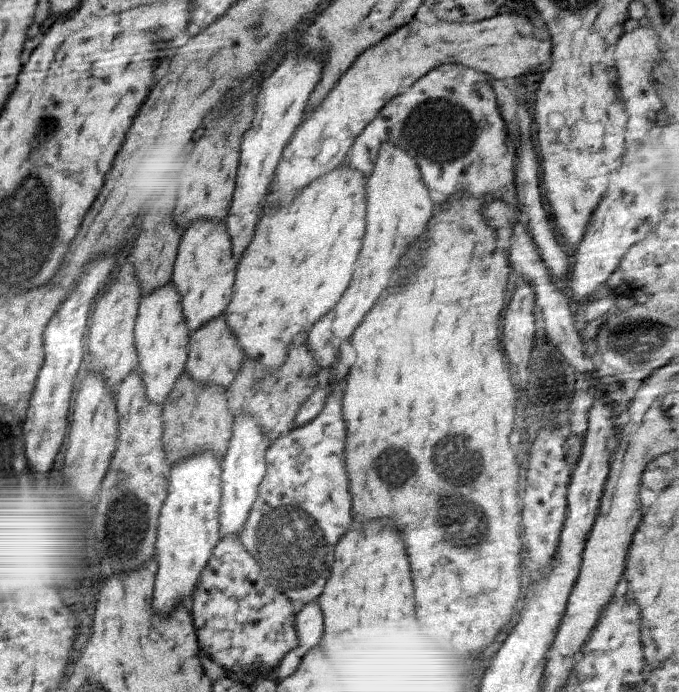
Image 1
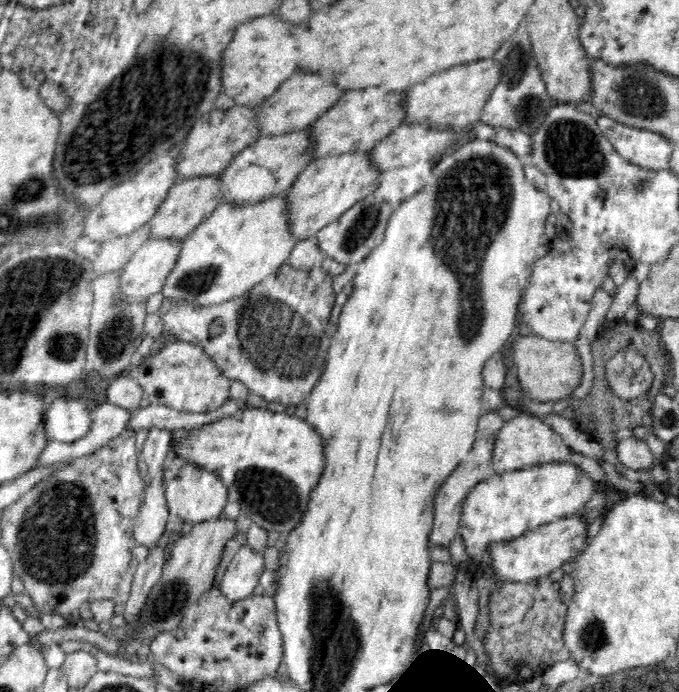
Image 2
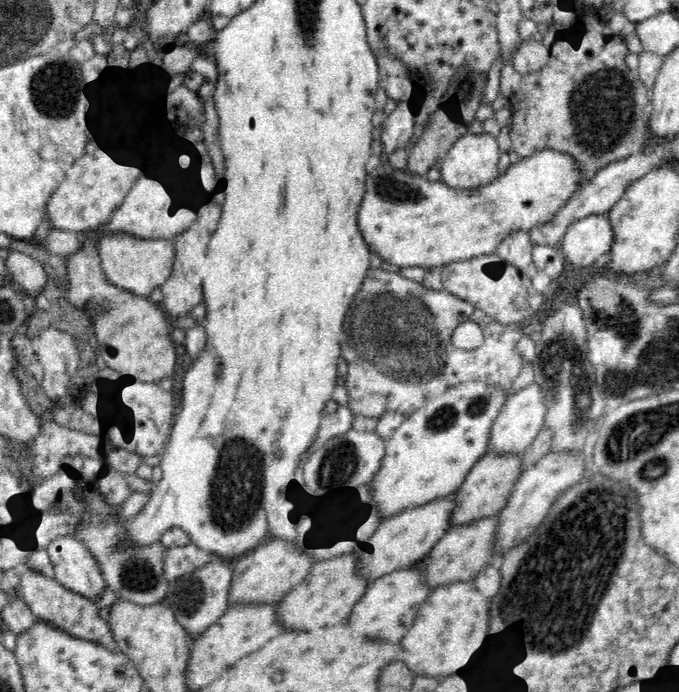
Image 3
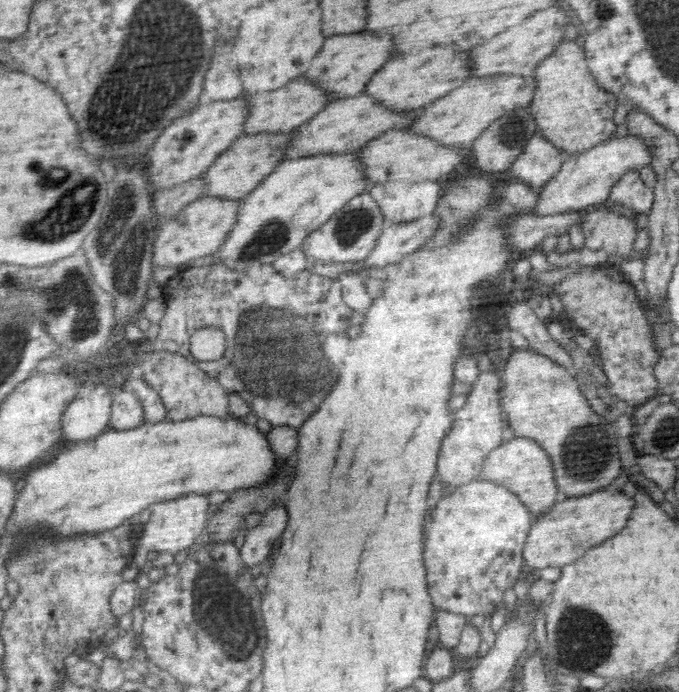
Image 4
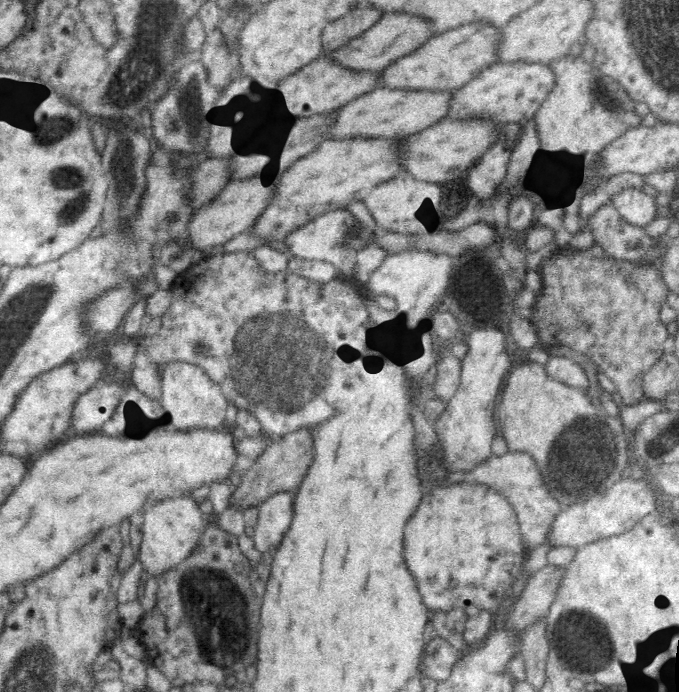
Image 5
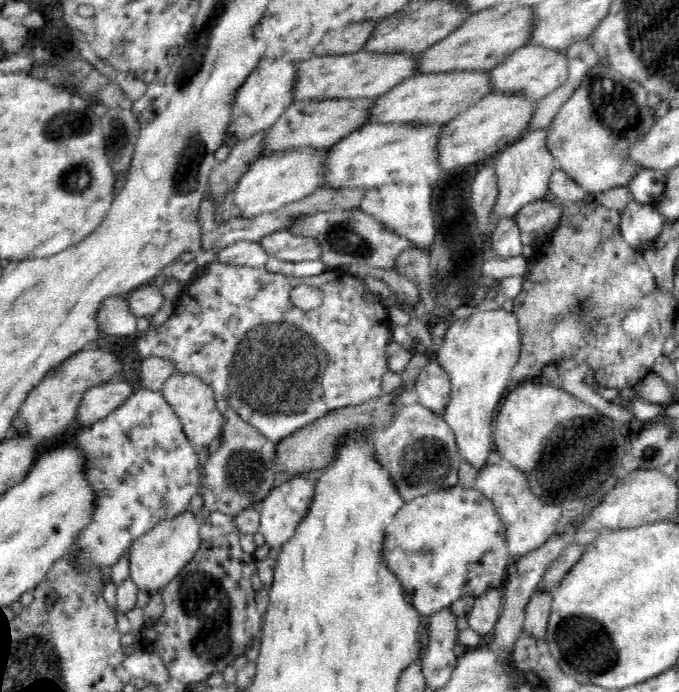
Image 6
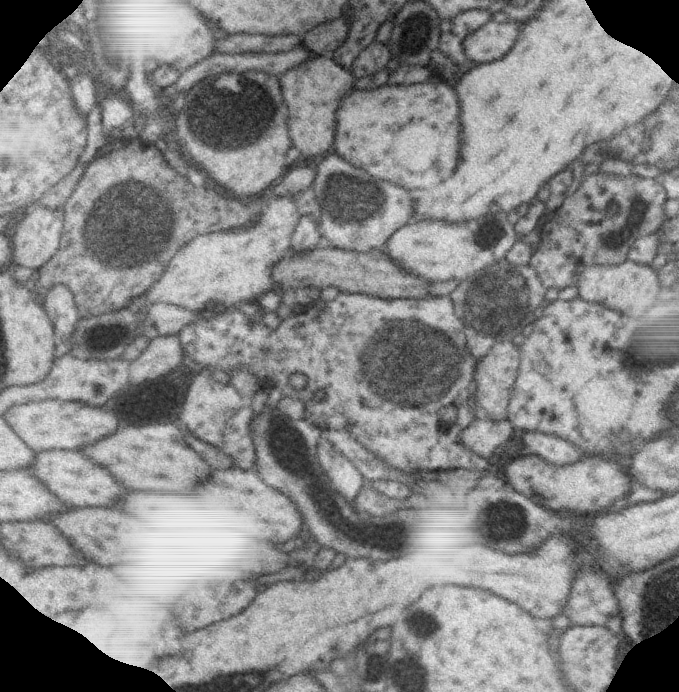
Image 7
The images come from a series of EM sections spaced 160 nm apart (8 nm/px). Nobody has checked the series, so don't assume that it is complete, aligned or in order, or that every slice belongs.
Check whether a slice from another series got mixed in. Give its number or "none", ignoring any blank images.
1

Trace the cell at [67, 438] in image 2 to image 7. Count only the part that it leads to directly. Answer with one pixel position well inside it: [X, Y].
[554, 449]

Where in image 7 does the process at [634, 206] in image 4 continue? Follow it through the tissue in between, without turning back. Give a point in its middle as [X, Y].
[37, 236]

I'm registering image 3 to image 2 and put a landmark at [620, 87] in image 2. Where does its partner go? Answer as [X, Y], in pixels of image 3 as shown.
[97, 641]

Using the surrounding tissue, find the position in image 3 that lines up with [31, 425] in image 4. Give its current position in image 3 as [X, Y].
[634, 226]

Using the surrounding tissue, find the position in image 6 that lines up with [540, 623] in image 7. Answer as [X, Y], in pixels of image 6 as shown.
[11, 250]

